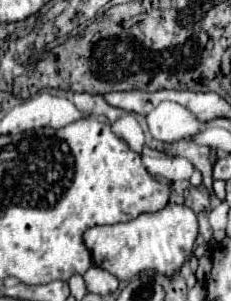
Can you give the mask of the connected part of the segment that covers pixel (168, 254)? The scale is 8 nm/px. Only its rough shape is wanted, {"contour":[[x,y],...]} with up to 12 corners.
{"contour":[[169,203],[93,227],[93,263],[119,281],[173,279],[193,255],[197,217]]}

